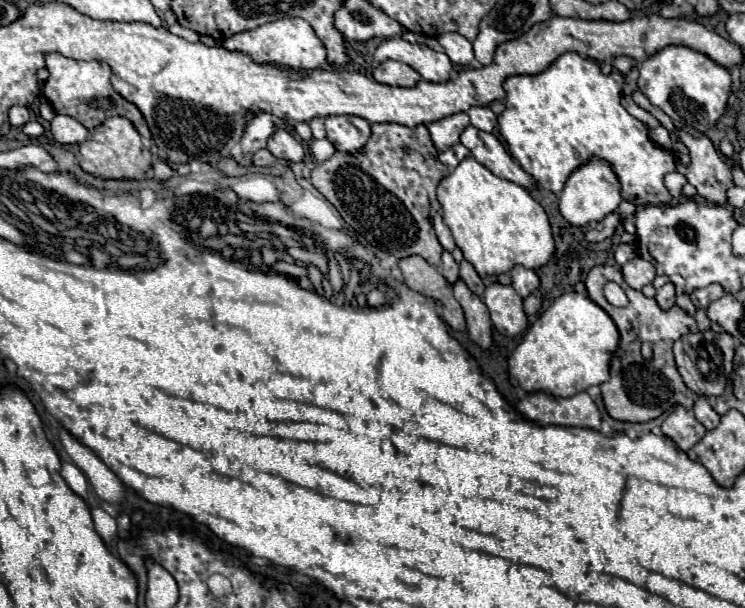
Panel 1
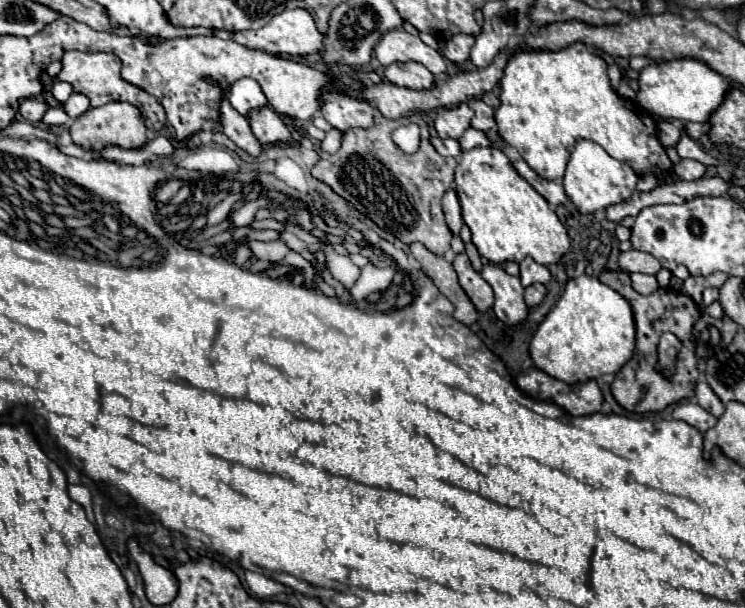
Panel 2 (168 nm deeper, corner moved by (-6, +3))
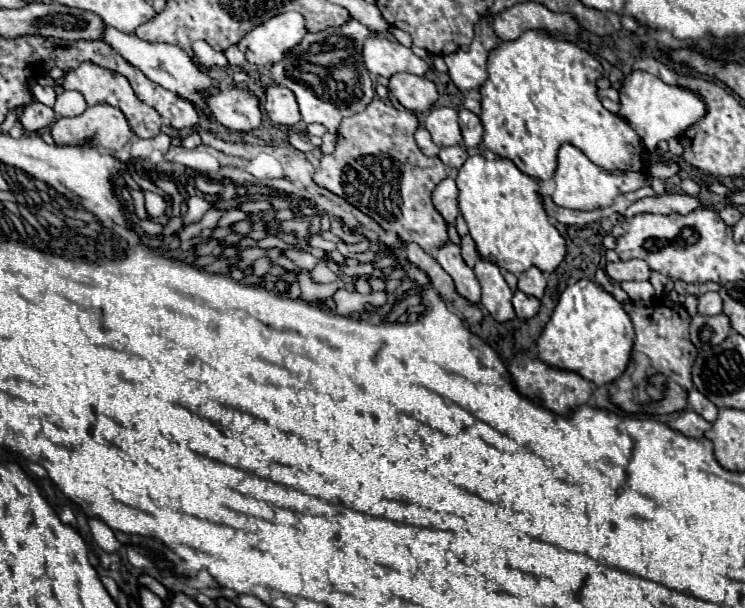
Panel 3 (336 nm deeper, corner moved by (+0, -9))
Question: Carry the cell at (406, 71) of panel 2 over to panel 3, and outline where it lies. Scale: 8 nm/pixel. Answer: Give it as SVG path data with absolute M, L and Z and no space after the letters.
M406 72L394 74L390 78L388 90L406 110L412 112L426 112L438 100L436 86L430 80Z

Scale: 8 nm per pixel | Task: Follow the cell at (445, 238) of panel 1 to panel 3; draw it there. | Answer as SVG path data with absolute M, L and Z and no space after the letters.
M452 178L442 180L432 192L434 208L446 218L446 224L454 224L458 216L458 188Z

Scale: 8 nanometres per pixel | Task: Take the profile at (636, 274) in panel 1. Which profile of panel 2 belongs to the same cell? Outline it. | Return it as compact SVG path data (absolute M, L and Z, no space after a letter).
M628 250L628 252L620 252L618 256L618 266L622 272L642 272L642 274L656 274L662 266L658 264L658 260L646 252L638 252L638 250Z

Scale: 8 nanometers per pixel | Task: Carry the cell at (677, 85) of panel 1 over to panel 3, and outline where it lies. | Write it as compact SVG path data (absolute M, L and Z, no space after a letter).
M632 72L622 88L620 88L620 118L624 118L642 138L642 144L654 152L660 140L670 140L686 132L700 116L704 116L704 100L696 96L696 92L688 92L688 88L676 88L672 84L664 84L658 76L648 72Z

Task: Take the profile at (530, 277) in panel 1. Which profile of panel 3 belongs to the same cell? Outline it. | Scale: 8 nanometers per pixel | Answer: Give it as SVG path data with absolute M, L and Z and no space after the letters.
M530 268L526 272L518 274L518 290L536 298L544 296L544 288L546 288L546 278L538 268Z

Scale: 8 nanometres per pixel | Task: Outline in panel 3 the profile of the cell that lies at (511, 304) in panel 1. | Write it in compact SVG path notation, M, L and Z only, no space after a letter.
M478 260L474 266L476 278L482 286L482 306L490 312L490 316L496 322L508 322L514 320L514 308L512 308L512 296L514 292L502 278L496 264L488 260Z

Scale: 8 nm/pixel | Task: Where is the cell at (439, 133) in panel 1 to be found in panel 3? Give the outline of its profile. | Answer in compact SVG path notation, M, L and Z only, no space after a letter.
M434 108L426 116L426 130L432 136L432 142L440 148L456 146L462 142L462 132L458 124L458 112L454 108Z

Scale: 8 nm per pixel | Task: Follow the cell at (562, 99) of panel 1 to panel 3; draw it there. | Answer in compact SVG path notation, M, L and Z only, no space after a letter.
M528 30L518 40L500 42L488 58L488 80L480 86L484 146L500 158L512 160L534 180L550 180L558 164L558 148L572 144L580 148L596 166L604 170L646 172L646 150L634 128L618 114L608 112L600 98L596 82L602 78L602 66L588 52L572 42L558 40L542 30Z

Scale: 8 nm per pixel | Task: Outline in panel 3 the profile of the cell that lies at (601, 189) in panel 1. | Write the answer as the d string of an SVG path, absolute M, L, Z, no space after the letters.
M564 144L558 152L558 168L554 174L556 192L552 194L552 200L556 206L562 208L574 208L574 210L596 210L596 208L608 208L614 204L614 200L626 192L634 192L648 184L644 174L640 172L606 172L600 166L592 164L582 150L578 150L572 144Z

